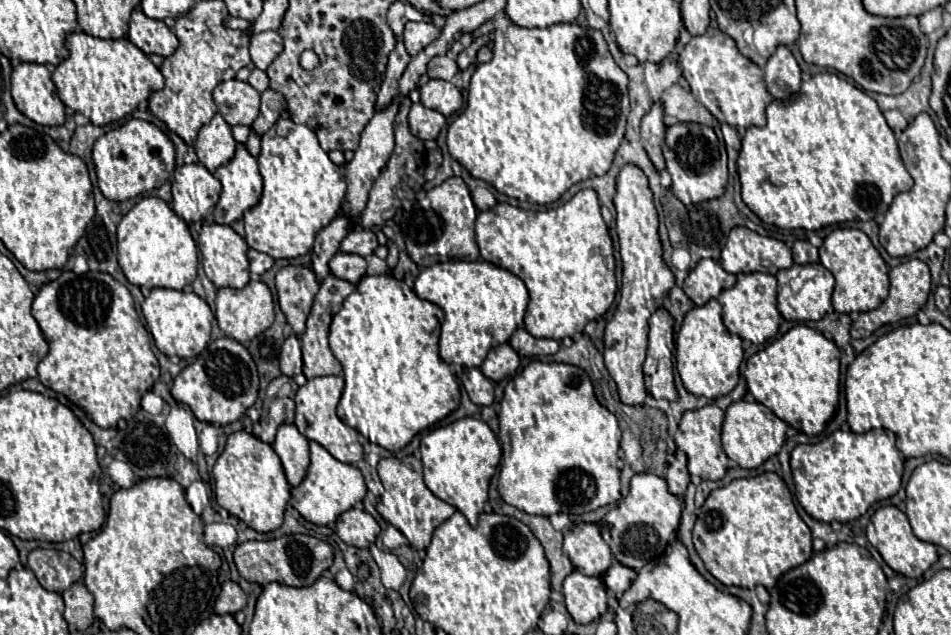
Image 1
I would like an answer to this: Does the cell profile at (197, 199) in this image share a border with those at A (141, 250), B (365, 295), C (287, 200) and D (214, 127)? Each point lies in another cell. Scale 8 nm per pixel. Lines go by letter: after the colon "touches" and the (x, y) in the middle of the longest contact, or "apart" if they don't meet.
A: touches (178, 215)
B: apart
C: apart
D: touches (205, 168)

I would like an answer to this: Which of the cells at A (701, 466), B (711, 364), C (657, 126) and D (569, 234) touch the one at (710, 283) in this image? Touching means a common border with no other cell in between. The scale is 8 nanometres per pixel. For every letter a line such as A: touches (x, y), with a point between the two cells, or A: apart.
A: apart
B: touches (706, 301)
C: apart
D: apart

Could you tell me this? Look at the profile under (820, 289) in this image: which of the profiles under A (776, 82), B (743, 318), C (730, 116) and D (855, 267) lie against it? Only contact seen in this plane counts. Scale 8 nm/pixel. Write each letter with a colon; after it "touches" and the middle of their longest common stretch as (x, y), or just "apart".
A: apart
B: touches (776, 296)
C: apart
D: touches (833, 288)

